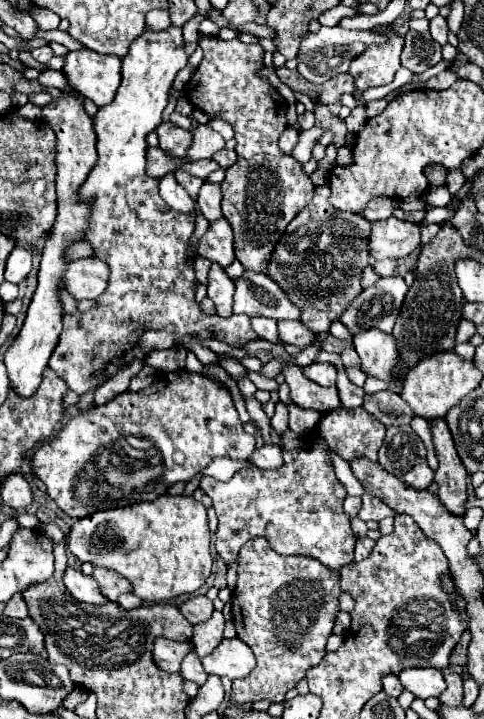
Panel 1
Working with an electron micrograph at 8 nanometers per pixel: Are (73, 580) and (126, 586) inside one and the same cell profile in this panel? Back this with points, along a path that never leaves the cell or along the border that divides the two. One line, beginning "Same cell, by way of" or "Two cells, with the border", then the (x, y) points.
Two cells, with the border (91, 576), (93, 577), (93, 580), (97, 581), (99, 592), (102, 593), (102, 595), (105, 598), (108, 598), (111, 602)

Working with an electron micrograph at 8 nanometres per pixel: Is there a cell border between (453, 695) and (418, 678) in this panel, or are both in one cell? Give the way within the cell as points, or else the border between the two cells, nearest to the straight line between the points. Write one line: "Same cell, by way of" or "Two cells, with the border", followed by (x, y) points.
Two cells, with the border (439, 697), (448, 688), (448, 684), (446, 683), (445, 675), (442, 669)

